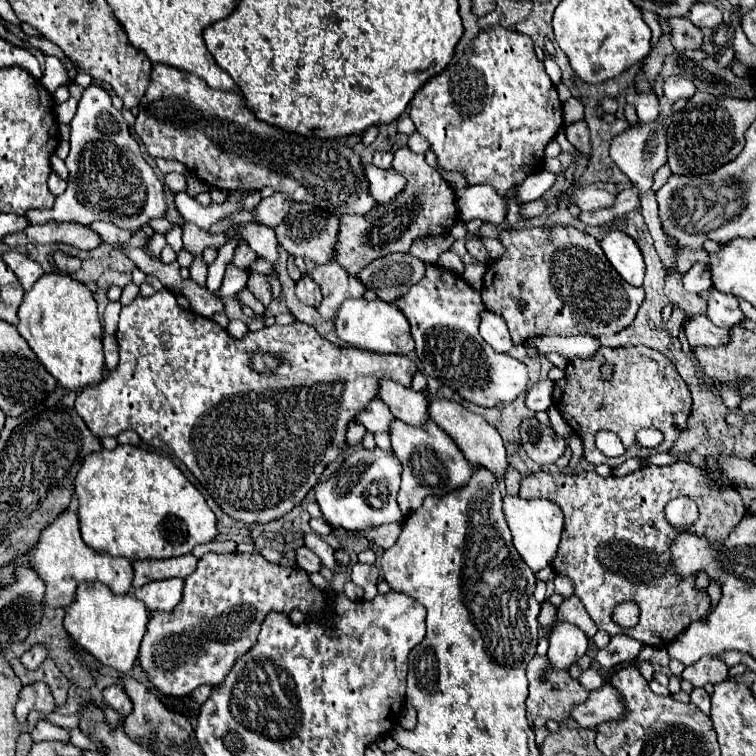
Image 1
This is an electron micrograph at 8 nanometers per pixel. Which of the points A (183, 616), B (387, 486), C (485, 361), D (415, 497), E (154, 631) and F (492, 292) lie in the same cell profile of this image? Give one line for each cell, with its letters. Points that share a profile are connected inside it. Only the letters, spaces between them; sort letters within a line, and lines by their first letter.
A E
B
C
D
F

